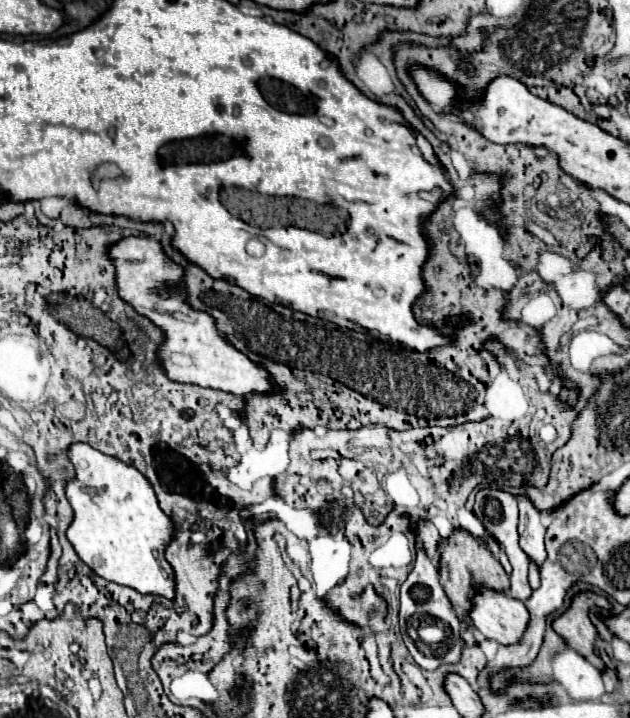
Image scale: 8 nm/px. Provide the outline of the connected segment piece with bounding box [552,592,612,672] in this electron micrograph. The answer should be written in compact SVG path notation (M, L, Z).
M594 592L580 594L572 600L572 606L558 618L554 620L554 630L568 642L570 648L574 648L578 654L582 654L592 666L596 666L600 672L606 670L606 664L594 654L594 646L598 636L596 626L590 620L590 610L612 610L610 602Z

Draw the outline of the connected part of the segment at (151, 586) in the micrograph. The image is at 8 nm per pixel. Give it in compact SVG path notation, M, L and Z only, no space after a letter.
M72 444L70 460L76 466L78 476L68 482L66 496L74 508L74 522L68 528L68 540L74 544L78 556L82 562L90 566L98 576L116 582L120 586L128 586L138 590L140 594L156 594L168 600L176 598L176 582L174 582L174 570L170 562L166 560L164 552L170 544L170 540L176 536L176 524L174 520L158 506L158 498L154 494L152 484L144 474L140 474L136 468L120 462L118 458L106 456L98 450L94 450L88 444Z

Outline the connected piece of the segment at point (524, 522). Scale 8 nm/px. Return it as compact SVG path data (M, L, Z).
M520 498L520 546L530 562L534 562L538 568L546 560L546 548L544 548L544 534L546 528L540 524L538 510L530 504L528 498Z

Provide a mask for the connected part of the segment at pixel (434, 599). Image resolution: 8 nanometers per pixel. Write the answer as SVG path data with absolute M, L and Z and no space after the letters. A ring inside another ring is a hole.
M420 542L416 544L416 548L418 548L418 558L416 558L416 562L414 562L414 570L410 572L410 576L408 576L406 582L402 584L402 592L400 592L400 602L402 602L402 604L400 604L400 630L402 630L404 642L406 642L406 646L408 646L410 654L412 654L412 658L414 658L414 662L416 662L418 666L422 666L424 670L436 670L436 668L440 668L442 664L456 664L456 662L460 662L464 640L462 640L460 622L458 622L458 618L456 618L456 614L454 614L454 610L452 610L452 604L450 604L448 596L444 594L444 588L442 588L440 580L438 580L438 568L428 560L428 556L424 554ZM418 612L428 614L428 616L432 616L432 618L438 618L438 620L442 620L446 626L452 628L452 640L454 640L454 646L448 648L448 652L446 652L442 658L436 658L436 656L424 656L424 654L416 648L414 640L406 634L408 620L410 620L414 614L418 614Z

